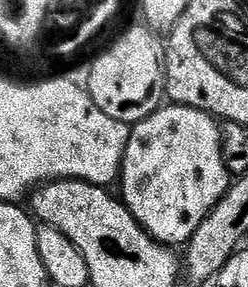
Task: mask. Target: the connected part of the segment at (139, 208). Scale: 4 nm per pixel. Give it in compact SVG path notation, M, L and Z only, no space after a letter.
M164 105L129 130L119 194L128 212L149 235L173 249L186 245L202 221L218 205L226 190L224 156L215 150L196 155L196 119L193 107Z

